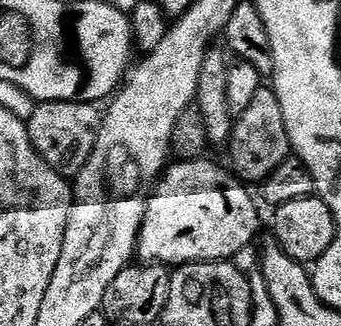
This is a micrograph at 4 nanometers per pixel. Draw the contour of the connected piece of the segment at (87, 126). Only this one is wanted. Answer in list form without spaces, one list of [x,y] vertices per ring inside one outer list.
[[[39,103],[25,122],[29,141],[33,141],[33,149],[37,149],[40,157],[58,175],[74,177],[81,173],[97,145],[103,115],[95,103]]]

